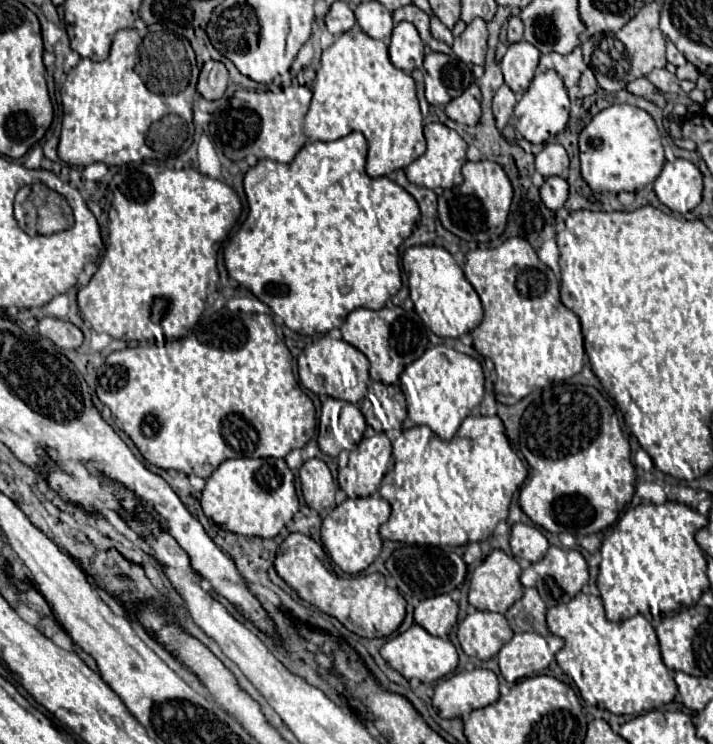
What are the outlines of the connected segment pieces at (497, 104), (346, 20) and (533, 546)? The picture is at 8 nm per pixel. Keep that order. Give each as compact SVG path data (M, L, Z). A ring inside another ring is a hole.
M501 85L497 89L495 97L493 97L493 115L497 119L497 127L499 129L503 129L509 123L509 119L513 115L515 103L517 103L517 99L515 99L513 91L507 85Z
M335 1L325 17L325 25L333 35L341 35L351 27L355 27L355 15L347 3Z
M515 523L511 527L511 551L517 559L529 559L531 563L541 561L547 555L549 541L537 527Z

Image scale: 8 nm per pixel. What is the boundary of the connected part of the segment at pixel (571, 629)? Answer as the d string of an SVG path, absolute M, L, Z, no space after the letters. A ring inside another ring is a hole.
M579 593L569 603L551 607L547 611L547 625L549 625L549 631L553 635L563 637L565 645L557 653L557 663L563 669L563 673L573 679L581 697L587 703L599 705L599 707L615 713L615 715L637 715L643 711L657 709L657 707L673 701L673 697L677 695L677 685L675 685L673 677L669 675L669 669L665 667L663 659L661 659L657 635L655 635L651 623L643 615L635 615L627 621L621 621L621 625L613 623L605 617L603 603L599 597Z

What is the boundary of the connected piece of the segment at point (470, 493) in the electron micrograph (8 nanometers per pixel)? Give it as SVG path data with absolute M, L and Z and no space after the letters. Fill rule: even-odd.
M469 415L457 435L451 441L439 439L429 427L411 427L401 431L393 441L395 467L383 477L381 489L383 499L391 505L391 517L381 525L379 533L383 539L401 543L425 543L425 545L467 545L483 541L493 535L499 521L507 519L513 493L527 477L527 469L517 453L511 449L503 421L493 417Z

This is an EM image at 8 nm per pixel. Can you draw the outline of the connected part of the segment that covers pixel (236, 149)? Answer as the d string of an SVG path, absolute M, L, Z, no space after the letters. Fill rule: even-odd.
M294 59L287 71L275 77L276 81L282 81L280 83L288 87L279 88L275 84L269 84L266 86L271 91L265 91L265 93L251 91L251 101L231 97L227 99L225 105L213 111L215 133L223 145L225 157L237 161L237 159L245 159L247 155L255 155L257 159L273 159L279 163L291 163L295 159L297 151L307 141L303 133L303 115L307 113L309 101L311 101L311 91L307 87L301 87L296 79L303 68L305 67L295 67ZM278 90L281 90L281 93L273 93Z

